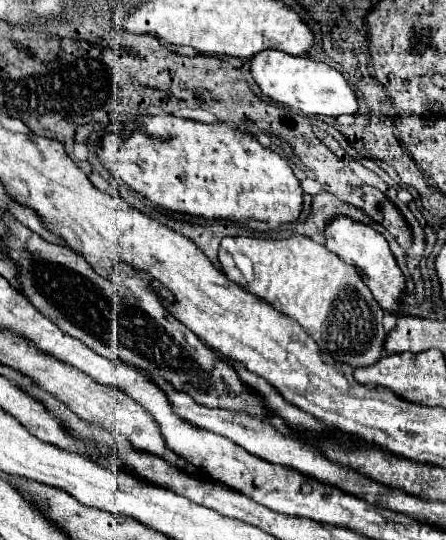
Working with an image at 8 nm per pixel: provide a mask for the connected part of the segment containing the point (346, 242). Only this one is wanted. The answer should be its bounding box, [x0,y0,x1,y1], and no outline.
[325,217,405,313]

